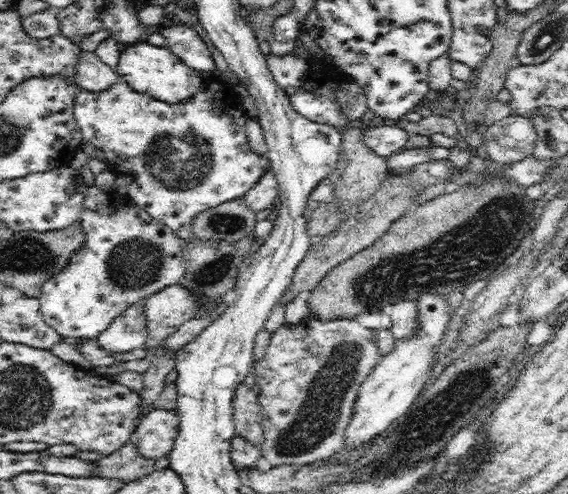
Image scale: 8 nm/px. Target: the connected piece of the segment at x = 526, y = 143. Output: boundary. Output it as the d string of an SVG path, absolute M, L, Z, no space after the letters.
M528 115L502 118L484 131L485 153L501 163L513 164L532 155L537 133Z

